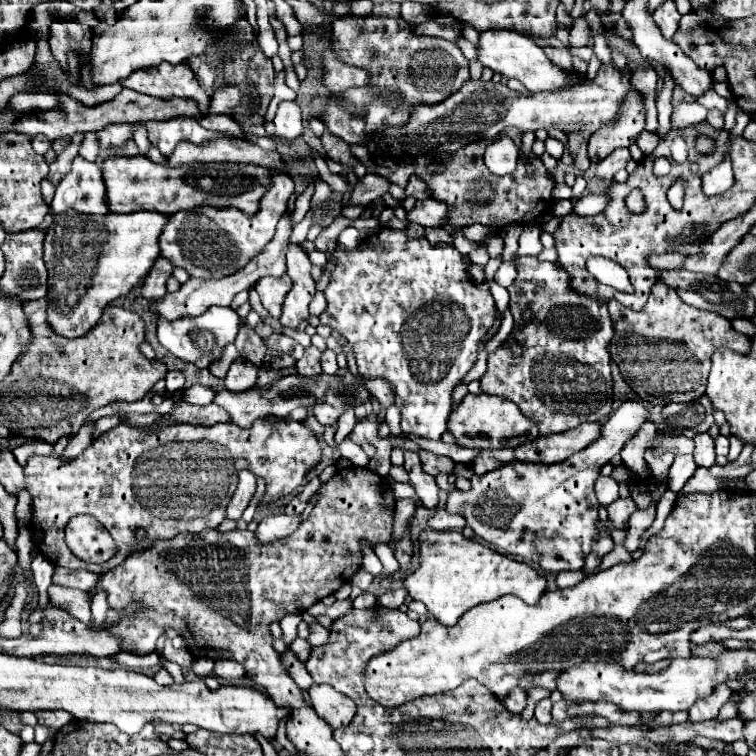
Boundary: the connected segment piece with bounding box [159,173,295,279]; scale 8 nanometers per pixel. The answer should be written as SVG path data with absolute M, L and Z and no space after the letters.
M285 173L271 175L267 193L259 201L259 211L251 217L235 207L203 205L191 211L177 211L169 217L169 223L159 237L161 257L167 257L173 265L183 267L191 277L197 279L217 279L235 273L237 269L245 267L257 253L261 253L273 239L275 225L281 213L285 213L293 189L293 177L287 177Z

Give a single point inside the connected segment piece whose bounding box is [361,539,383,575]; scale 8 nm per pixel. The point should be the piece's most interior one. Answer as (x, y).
(371, 563)

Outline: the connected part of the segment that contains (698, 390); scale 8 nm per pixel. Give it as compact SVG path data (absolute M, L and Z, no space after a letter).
M663 283L653 285L649 301L641 311L631 311L619 301L611 299L609 315L615 325L615 337L609 345L613 361L619 365L623 377L631 381L631 389L639 393L641 399L655 403L687 403L699 397L705 393L711 353L715 349L729 347L731 351L747 353L751 347L749 337L737 333L727 317L685 305L679 295L669 293L669 287Z

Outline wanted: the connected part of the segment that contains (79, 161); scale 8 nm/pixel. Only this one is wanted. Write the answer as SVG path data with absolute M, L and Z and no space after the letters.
M77 155L71 171L59 183L50 210L55 214L69 209L81 213L107 213L105 207L105 185L97 163Z

